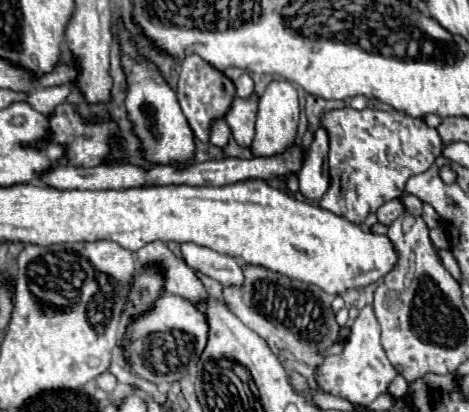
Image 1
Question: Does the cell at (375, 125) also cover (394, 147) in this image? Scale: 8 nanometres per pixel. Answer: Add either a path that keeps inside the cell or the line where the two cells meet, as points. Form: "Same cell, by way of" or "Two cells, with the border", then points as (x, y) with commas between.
Same cell, by way of (385, 135)

